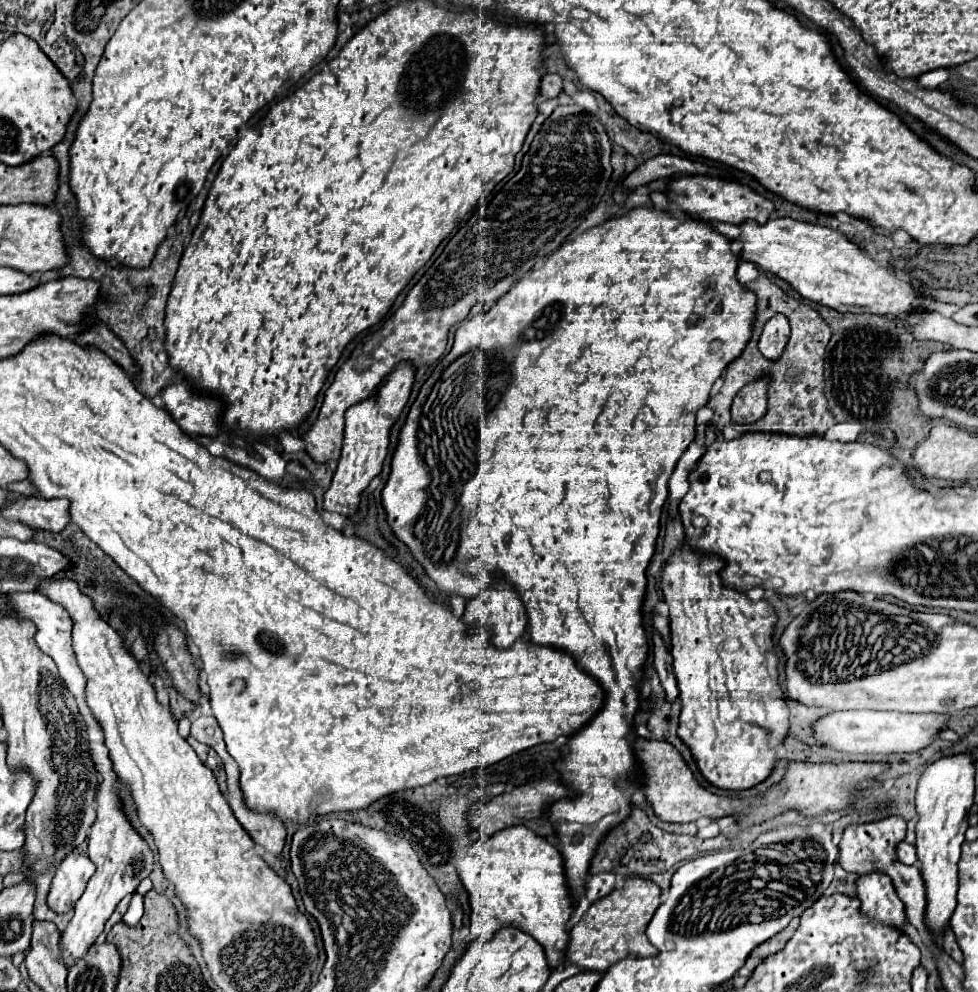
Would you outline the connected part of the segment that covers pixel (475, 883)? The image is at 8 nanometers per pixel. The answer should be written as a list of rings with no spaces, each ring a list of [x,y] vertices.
[[[523,825],[507,827],[489,839],[471,843],[465,857],[457,863],[457,873],[473,903],[471,939],[485,941],[491,939],[499,927],[515,925],[533,935],[545,947],[551,969],[559,965],[561,951],[567,945],[565,923],[573,913],[573,901],[565,885],[563,859],[557,847]]]

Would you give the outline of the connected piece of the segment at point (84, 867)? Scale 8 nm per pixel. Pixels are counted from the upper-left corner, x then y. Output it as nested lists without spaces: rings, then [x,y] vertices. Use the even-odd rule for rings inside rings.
[[[69,853],[55,871],[51,881],[51,891],[47,903],[53,911],[65,913],[75,907],[75,901],[83,895],[83,889],[91,875],[95,873],[95,865],[89,857],[81,853]]]

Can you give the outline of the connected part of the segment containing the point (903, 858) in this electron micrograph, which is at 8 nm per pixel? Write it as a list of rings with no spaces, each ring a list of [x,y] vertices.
[[[901,841],[901,843],[897,845],[897,859],[906,865],[915,865],[915,863],[917,863],[915,845],[909,845],[909,843]]]

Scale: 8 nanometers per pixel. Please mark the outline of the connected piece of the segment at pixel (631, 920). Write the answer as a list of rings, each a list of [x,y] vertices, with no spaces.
[[[633,877],[621,889],[613,889],[603,901],[595,901],[583,919],[571,929],[569,947],[565,953],[565,961],[583,967],[585,971],[605,973],[611,965],[627,959],[627,957],[651,957],[657,949],[649,943],[645,929],[659,907],[661,889],[643,877]]]

